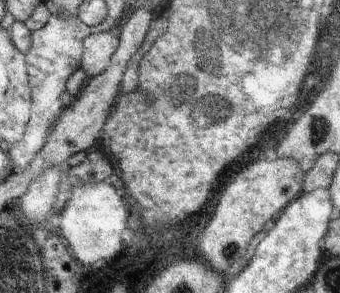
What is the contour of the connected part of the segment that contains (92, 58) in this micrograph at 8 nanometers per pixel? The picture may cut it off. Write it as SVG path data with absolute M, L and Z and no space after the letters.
M116 31L92 34L83 40L82 45L81 70L88 78L94 77L102 73L109 64L109 59L118 45Z

